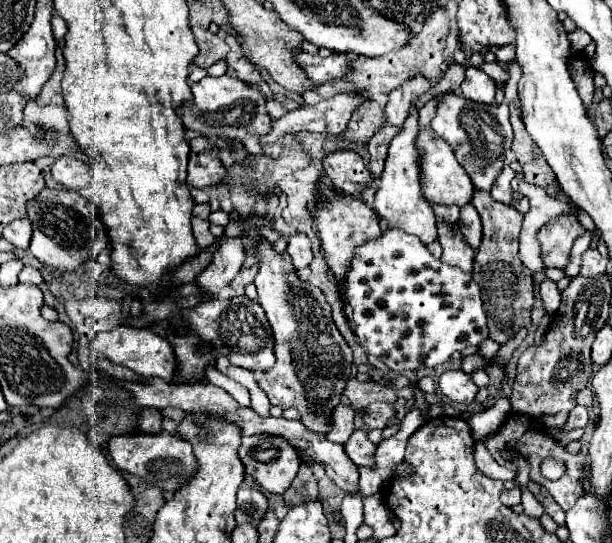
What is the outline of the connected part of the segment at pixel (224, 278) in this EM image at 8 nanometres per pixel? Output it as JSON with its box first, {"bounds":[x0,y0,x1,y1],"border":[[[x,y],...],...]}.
{"bounds":[197,237,245,297],"border":[[[221,237],[219,247],[213,253],[211,265],[197,277],[199,287],[209,295],[215,297],[225,285],[229,285],[235,275],[239,273],[245,261],[245,245],[243,237]]]}

